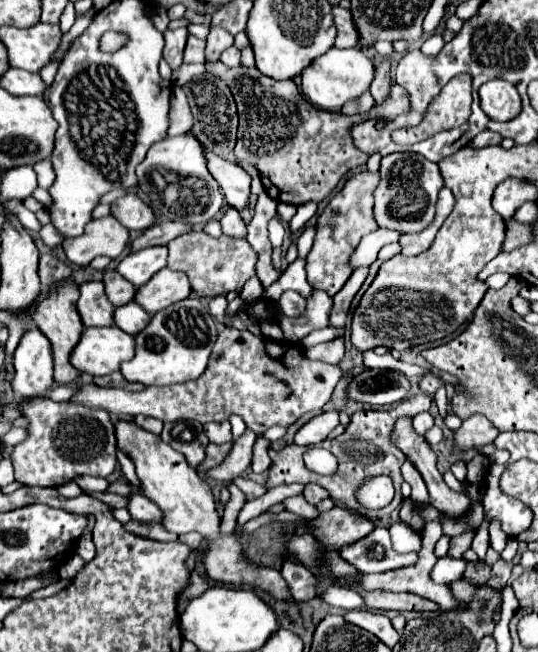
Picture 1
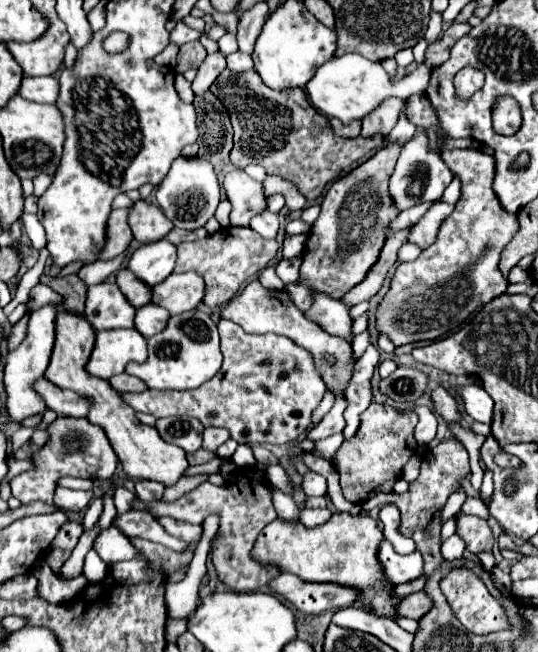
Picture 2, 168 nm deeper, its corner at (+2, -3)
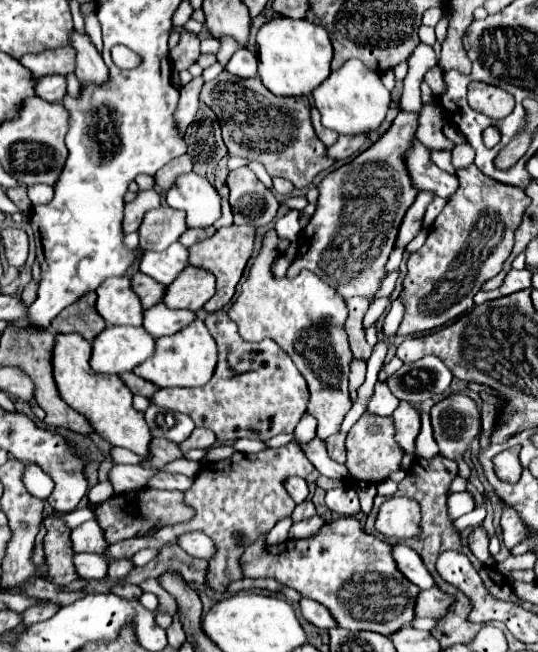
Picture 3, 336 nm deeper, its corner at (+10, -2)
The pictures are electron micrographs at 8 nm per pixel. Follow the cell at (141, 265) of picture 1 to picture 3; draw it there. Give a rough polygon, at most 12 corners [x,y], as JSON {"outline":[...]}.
{"outline":[[180,243],[144,251],[138,269],[168,285],[188,265]]}

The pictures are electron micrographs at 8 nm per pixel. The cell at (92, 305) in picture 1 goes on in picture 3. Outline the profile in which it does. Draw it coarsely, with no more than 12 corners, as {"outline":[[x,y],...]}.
{"outline":[[128,277],[96,289],[106,325],[142,325],[142,305]]}

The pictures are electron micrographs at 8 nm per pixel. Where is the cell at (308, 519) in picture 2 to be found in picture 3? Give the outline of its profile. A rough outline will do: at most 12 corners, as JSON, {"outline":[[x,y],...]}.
{"outline":[[314,515],[290,527],[290,539],[314,535],[322,517]]}

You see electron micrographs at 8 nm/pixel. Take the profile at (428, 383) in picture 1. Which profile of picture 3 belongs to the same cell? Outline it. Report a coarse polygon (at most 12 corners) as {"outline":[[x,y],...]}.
{"outline":[[452,393],[432,407],[440,455],[460,463],[480,433],[476,403]]}

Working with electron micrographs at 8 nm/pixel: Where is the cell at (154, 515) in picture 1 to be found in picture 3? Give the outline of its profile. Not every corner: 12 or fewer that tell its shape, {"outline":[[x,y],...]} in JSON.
{"outline":[[200,531],[180,535],[180,545],[188,555],[210,559],[212,539]]}

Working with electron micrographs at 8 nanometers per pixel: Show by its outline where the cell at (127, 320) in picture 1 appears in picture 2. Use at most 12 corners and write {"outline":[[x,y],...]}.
{"outline":[[158,304],[136,312],[136,330],[150,338],[168,326],[170,312]]}

